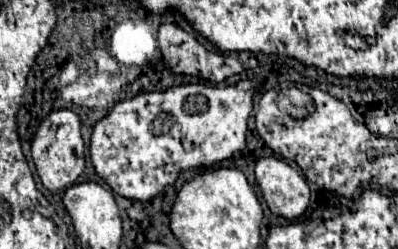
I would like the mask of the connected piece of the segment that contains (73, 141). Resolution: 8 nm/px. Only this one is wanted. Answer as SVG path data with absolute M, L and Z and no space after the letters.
M59 110L51 112L39 126L33 142L31 142L31 156L37 168L37 174L43 182L43 186L49 192L59 192L69 188L77 182L81 172L85 170L85 158L83 158L83 138L81 138L81 122L75 112L71 110Z

